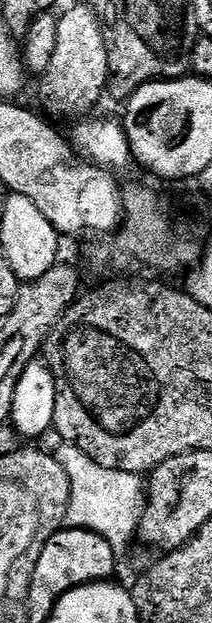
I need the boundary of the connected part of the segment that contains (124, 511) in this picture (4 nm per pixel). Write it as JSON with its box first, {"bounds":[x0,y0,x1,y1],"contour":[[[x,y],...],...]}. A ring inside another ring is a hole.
{"bounds":[54,444,144,558],"contour":[[[72,444],[58,446],[54,455],[70,478],[71,500],[65,525],[97,533],[107,539],[118,558],[124,557],[139,529],[144,505],[143,479],[134,473],[104,468]]]}

